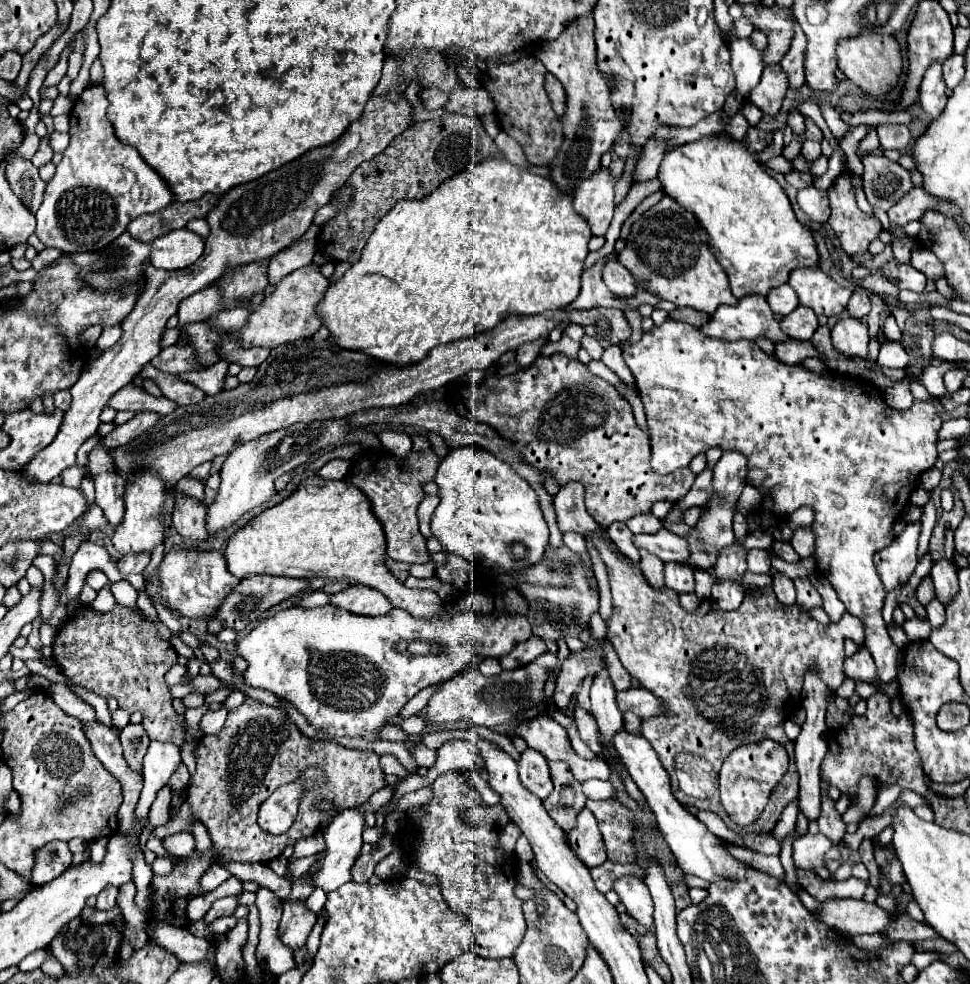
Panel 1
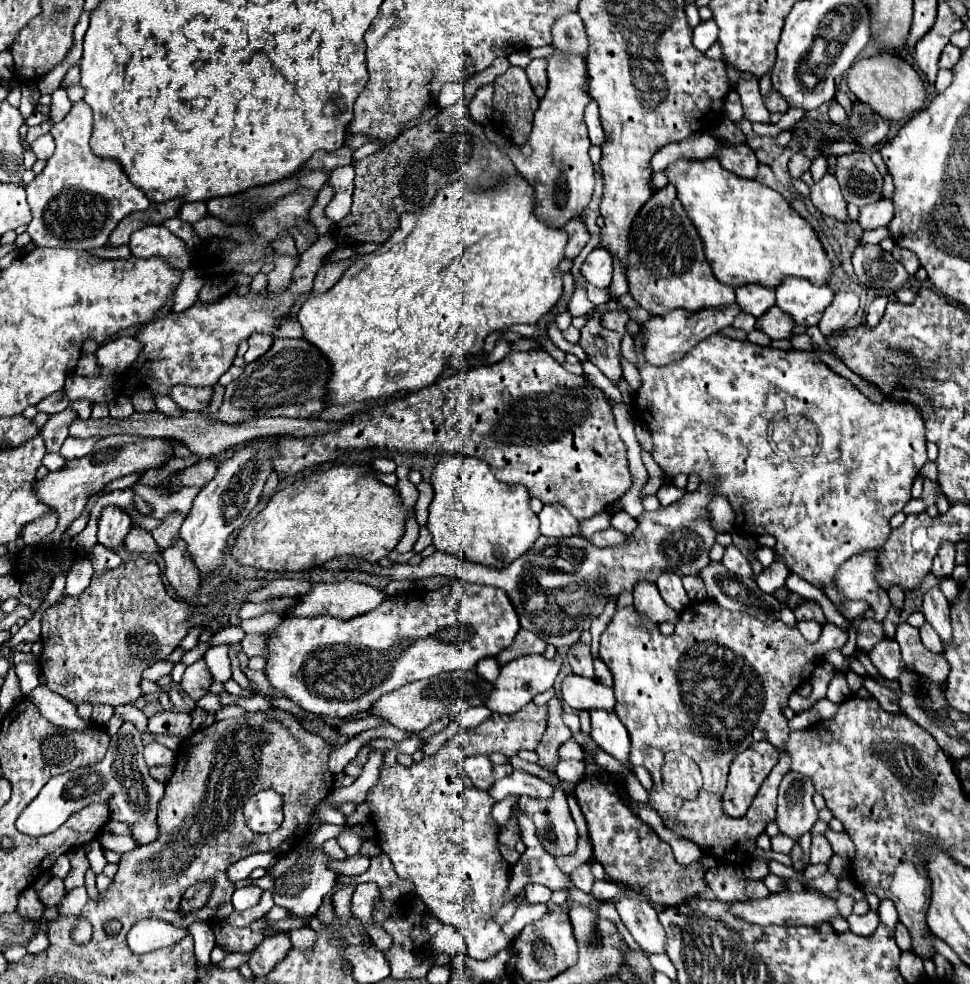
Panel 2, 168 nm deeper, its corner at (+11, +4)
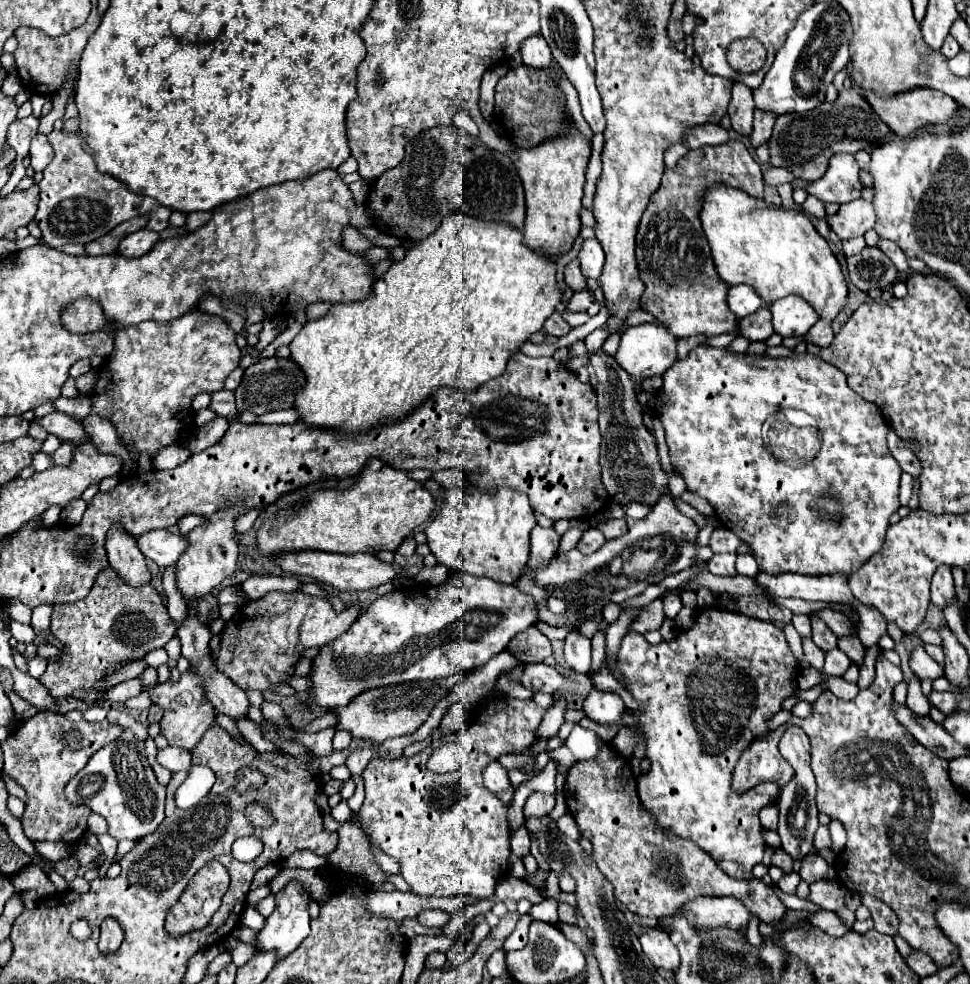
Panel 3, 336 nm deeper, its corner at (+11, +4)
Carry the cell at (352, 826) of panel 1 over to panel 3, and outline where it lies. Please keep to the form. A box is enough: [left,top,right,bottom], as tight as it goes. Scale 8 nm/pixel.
[256,883,310,961]

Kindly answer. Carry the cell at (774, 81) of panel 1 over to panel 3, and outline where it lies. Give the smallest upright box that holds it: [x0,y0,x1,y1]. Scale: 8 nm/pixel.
[728,83,754,135]

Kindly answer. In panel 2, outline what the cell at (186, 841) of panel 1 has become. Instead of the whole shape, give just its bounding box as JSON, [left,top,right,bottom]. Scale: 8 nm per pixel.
[18,721,164,845]

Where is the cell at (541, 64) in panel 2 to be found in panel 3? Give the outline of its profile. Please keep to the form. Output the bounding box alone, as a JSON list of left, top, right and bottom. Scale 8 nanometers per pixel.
[520,35,552,67]

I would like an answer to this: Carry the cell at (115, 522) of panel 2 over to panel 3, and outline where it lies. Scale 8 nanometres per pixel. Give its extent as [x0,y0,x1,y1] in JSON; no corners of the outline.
[106,525,152,587]

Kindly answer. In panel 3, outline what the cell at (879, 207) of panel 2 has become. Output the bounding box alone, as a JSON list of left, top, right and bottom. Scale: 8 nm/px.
[826,199,876,239]

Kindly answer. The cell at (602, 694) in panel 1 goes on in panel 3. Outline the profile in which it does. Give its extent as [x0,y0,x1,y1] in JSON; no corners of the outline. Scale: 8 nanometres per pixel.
[564,629,590,673]

